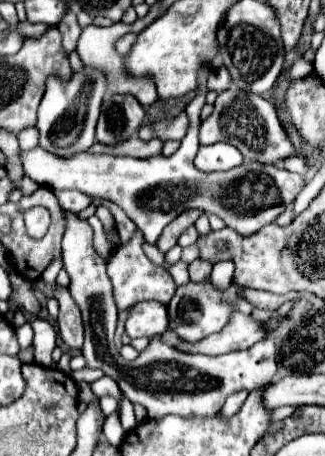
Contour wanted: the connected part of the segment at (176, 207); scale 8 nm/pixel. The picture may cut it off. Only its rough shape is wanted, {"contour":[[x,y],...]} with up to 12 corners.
{"contour":[[209,69],[171,157],[21,153],[53,191],[117,203],[147,243],[203,207],[241,235],[273,223],[307,185],[245,161],[193,165]]}

